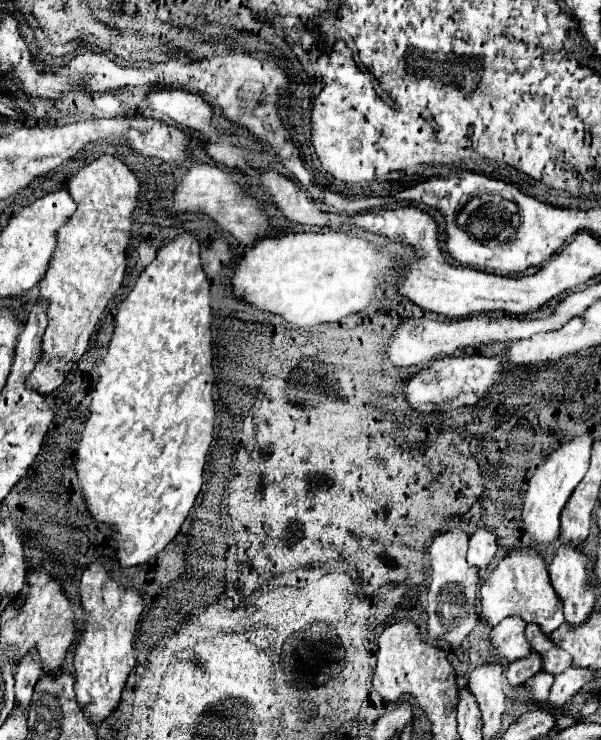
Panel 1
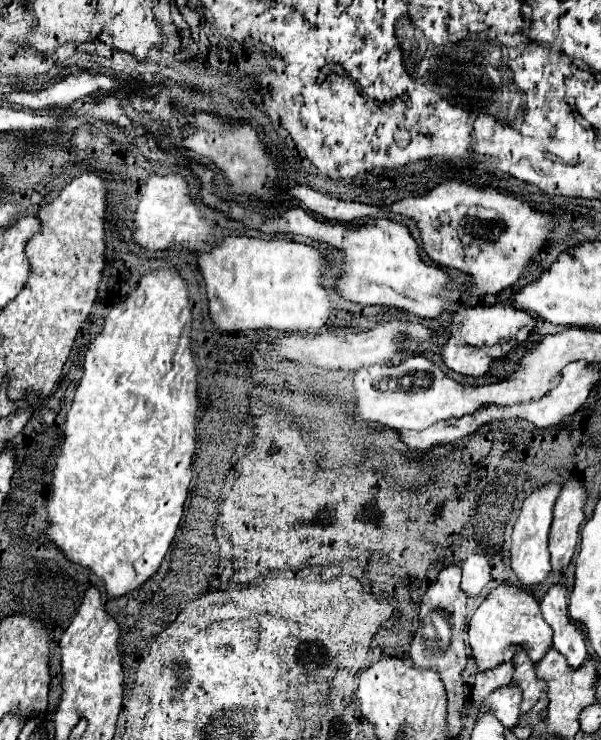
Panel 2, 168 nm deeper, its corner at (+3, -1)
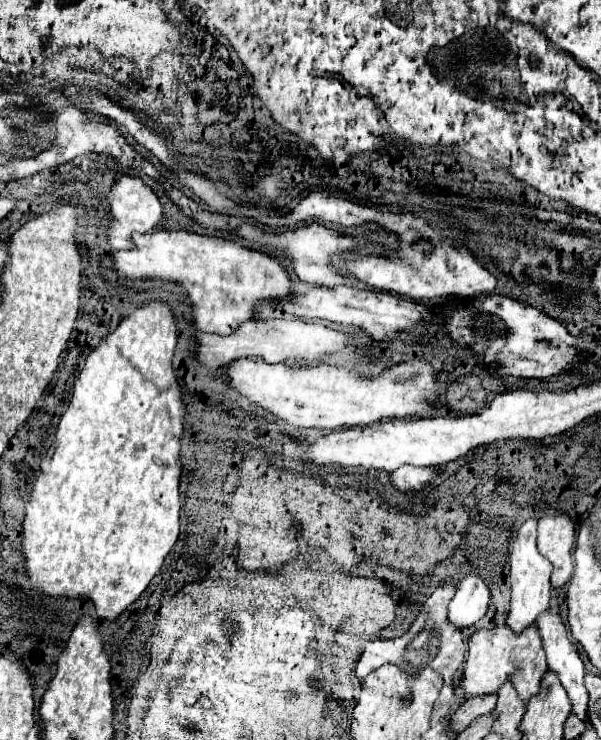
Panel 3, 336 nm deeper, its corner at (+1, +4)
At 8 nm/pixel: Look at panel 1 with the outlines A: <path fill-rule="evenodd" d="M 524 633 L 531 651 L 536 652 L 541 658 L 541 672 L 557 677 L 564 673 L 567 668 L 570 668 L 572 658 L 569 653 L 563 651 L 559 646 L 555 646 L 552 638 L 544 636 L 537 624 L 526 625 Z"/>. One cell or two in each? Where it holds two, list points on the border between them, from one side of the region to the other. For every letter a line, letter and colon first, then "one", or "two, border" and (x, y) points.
A: one

